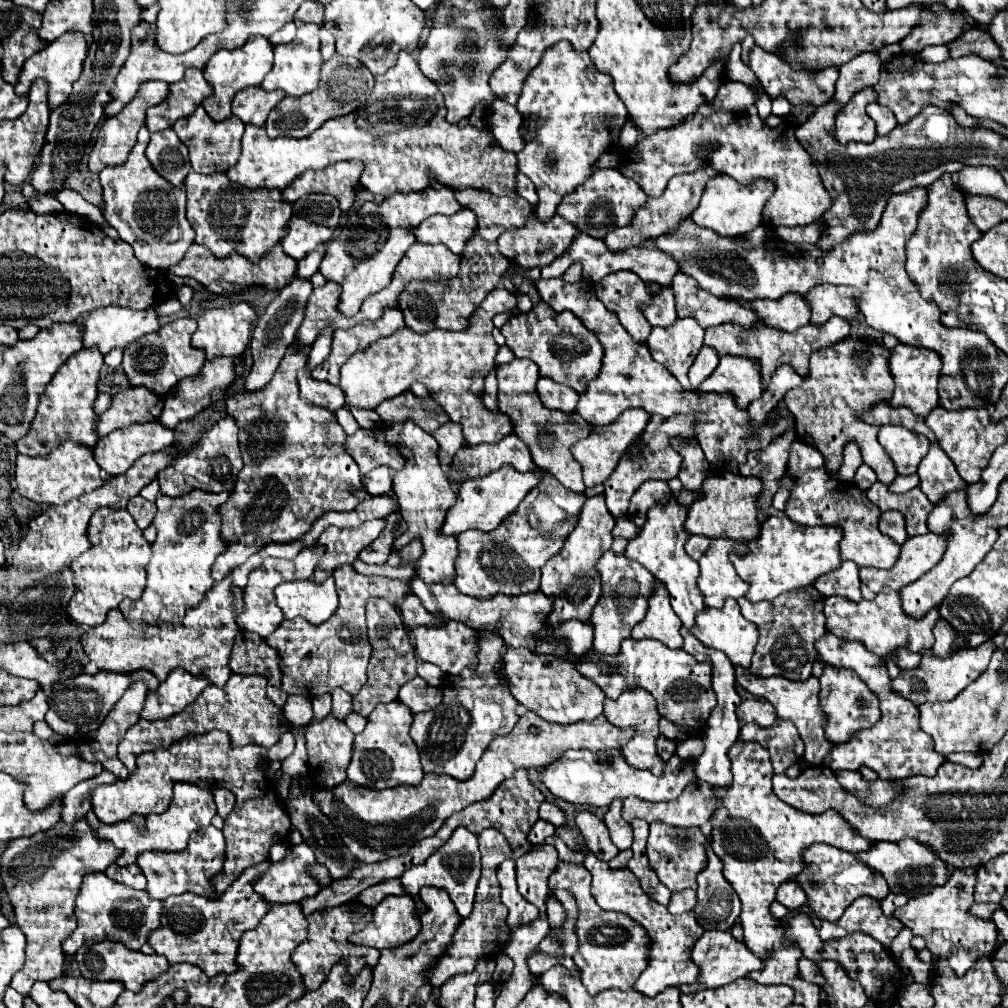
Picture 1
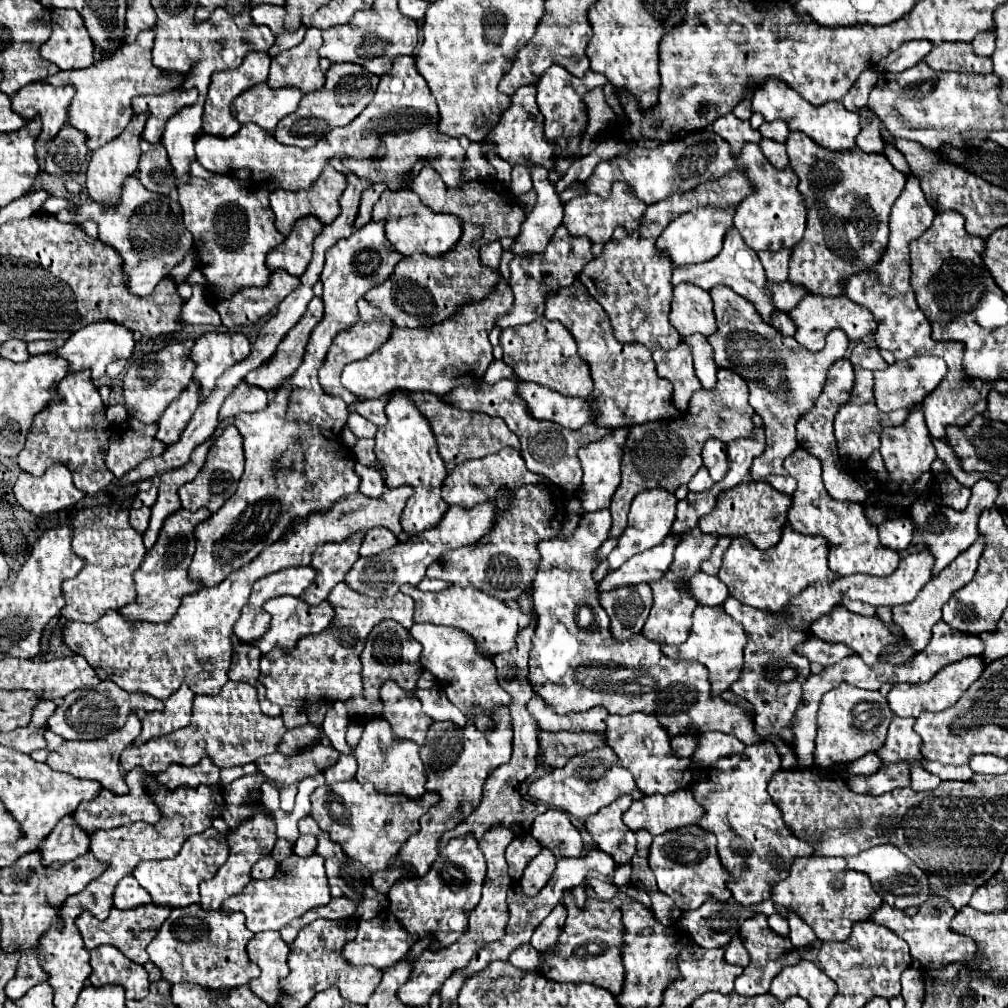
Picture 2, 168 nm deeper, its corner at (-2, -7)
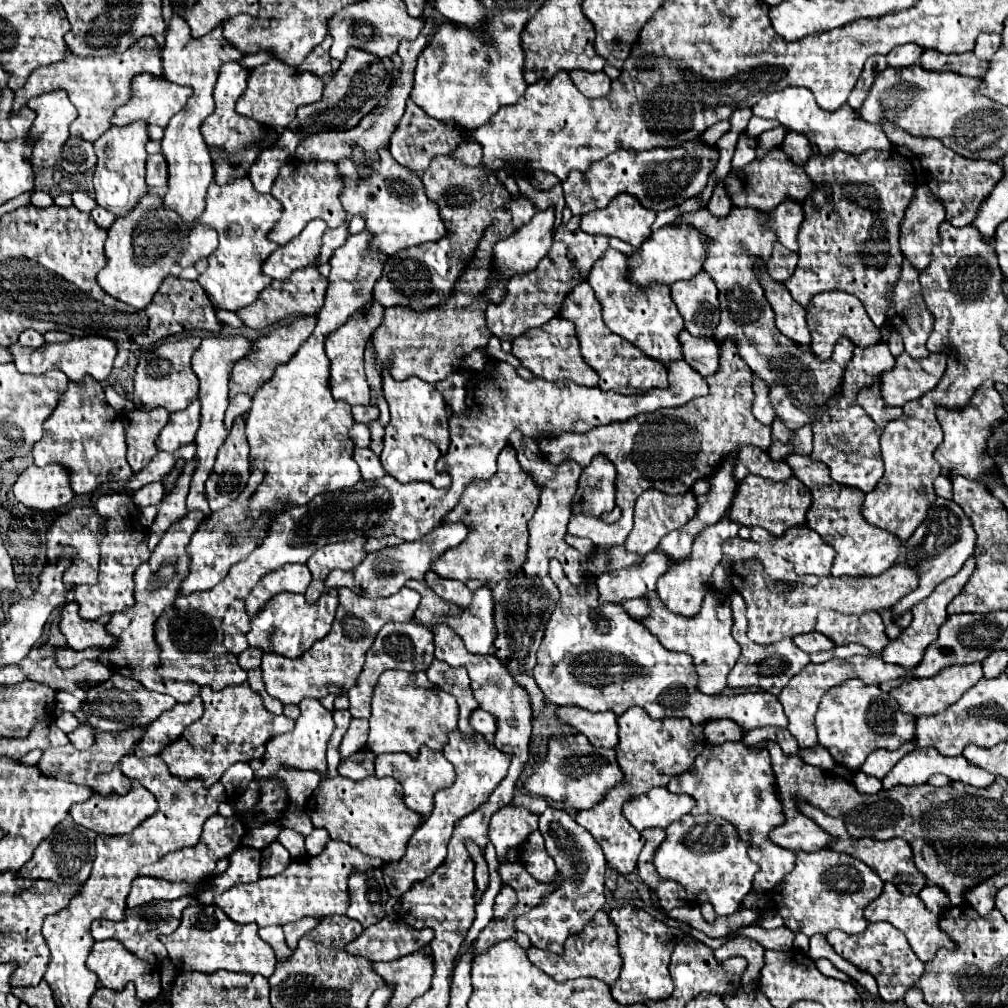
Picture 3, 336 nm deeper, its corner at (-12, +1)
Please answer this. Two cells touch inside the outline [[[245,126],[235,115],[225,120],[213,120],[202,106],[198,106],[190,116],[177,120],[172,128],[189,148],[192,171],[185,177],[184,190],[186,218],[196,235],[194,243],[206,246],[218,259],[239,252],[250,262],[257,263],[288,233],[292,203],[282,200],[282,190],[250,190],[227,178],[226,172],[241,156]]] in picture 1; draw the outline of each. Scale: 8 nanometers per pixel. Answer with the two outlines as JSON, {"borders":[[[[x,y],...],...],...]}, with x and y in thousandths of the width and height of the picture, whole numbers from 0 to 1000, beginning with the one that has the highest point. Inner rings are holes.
{"borders":[[[[196,105],[188,115],[176,119],[171,127],[177,138],[188,147],[190,170],[211,174],[212,171],[224,172],[227,167],[235,163],[240,151],[239,138],[243,125],[244,123],[233,114],[223,119],[211,119],[200,105]]],[[[192,170],[184,176],[183,188],[185,216],[194,233],[192,241],[204,244],[216,257],[237,250],[248,260],[255,261],[286,231],[290,201],[280,198],[280,188],[248,188],[227,180],[224,172],[204,174]]]]}

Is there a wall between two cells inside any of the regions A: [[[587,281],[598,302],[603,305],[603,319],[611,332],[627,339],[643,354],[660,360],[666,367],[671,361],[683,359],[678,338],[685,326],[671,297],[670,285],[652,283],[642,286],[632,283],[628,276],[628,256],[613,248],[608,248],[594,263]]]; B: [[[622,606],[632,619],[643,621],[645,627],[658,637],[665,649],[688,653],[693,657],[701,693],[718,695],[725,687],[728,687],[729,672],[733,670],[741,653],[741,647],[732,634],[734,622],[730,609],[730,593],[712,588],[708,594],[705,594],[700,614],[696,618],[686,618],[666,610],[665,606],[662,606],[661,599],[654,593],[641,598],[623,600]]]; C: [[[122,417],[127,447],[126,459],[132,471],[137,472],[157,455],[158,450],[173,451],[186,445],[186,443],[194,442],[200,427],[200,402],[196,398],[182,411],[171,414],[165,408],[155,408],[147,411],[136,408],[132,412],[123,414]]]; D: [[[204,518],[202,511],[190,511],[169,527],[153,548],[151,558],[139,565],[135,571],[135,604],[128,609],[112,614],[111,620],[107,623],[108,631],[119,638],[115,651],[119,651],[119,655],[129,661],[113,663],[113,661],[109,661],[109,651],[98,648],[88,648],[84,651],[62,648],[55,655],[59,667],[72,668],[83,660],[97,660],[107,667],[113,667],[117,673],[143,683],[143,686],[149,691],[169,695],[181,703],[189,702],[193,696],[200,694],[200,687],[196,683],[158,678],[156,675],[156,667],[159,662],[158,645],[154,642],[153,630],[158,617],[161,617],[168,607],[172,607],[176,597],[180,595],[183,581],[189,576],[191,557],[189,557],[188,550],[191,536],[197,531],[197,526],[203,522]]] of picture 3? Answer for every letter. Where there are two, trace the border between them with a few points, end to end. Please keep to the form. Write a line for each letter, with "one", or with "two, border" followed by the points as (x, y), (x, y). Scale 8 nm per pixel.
A: one
B: two, border (648, 596), (650, 613), (643, 620)
C: two, border (169, 414), (166, 423), (158, 435), (158, 449)
D: one

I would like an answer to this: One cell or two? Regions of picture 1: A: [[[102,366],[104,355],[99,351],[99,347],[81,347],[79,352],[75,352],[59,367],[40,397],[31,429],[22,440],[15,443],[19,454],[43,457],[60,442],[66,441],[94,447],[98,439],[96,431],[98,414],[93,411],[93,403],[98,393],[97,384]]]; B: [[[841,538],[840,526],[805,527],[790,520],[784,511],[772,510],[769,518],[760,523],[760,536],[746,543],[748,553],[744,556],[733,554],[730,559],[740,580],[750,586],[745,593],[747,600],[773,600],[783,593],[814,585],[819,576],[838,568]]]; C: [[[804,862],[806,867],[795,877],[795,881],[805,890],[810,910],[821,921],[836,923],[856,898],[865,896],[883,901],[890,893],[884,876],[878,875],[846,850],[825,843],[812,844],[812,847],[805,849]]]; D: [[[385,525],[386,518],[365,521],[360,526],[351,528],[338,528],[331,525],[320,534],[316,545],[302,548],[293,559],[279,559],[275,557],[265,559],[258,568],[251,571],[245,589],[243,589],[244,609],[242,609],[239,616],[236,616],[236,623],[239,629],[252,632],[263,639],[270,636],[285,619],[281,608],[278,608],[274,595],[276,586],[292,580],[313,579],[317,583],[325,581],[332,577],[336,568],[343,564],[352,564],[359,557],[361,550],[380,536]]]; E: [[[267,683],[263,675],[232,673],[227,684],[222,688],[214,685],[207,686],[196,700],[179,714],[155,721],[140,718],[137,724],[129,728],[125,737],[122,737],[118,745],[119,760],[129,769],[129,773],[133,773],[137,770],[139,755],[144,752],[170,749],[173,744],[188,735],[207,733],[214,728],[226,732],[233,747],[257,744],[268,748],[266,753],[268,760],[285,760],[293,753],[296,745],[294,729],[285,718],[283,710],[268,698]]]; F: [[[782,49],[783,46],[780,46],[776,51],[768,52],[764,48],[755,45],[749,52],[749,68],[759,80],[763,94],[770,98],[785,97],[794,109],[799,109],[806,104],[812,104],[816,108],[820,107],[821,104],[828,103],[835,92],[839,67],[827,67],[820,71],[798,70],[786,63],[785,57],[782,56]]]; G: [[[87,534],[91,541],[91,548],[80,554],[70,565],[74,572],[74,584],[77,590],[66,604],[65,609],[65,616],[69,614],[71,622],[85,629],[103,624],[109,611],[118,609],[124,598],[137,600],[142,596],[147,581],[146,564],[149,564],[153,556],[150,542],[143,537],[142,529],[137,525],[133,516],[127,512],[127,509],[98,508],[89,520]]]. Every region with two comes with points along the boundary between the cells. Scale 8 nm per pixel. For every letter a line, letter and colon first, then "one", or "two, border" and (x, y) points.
A: one
B: one
C: one
D: two, border (316, 545), (319, 545), (323, 551), (315, 565), (312, 578)
E: two, border (292, 728), (288, 729), (268, 749)
F: one
G: one

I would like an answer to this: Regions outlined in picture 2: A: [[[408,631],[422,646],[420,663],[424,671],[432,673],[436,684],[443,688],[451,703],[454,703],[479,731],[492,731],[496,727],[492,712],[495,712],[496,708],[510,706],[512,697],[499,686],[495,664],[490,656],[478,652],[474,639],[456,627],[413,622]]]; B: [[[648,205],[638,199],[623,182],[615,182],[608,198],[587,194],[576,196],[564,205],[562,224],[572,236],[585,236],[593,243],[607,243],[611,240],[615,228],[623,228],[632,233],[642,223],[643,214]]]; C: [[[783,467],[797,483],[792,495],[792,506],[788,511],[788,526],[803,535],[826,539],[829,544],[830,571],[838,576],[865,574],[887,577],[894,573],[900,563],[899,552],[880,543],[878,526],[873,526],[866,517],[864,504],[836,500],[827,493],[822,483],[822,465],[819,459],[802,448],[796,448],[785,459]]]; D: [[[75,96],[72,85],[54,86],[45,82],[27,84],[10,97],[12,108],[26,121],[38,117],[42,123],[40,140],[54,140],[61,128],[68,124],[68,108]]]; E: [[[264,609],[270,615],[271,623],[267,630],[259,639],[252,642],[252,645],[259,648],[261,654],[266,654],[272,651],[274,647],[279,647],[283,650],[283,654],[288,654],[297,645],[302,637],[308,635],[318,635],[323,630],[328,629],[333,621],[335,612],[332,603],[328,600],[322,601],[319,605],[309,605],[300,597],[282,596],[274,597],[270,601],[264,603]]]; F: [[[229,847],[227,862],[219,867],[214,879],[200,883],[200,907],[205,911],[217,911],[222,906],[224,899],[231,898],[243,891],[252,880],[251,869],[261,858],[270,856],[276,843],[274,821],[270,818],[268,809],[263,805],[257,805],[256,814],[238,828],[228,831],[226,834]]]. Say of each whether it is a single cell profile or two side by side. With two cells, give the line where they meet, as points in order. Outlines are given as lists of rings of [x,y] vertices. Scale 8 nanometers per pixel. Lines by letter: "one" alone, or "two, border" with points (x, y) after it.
A: one
B: one
C: one
D: one
E: one
F: one

